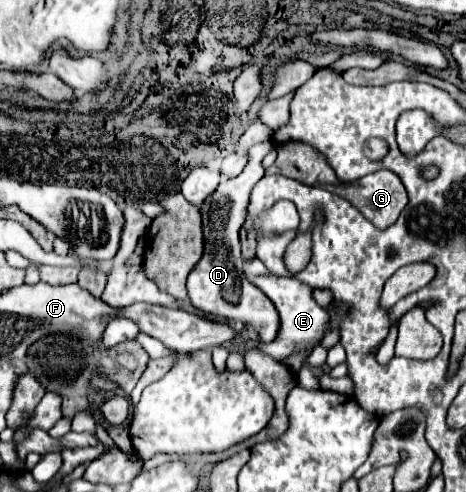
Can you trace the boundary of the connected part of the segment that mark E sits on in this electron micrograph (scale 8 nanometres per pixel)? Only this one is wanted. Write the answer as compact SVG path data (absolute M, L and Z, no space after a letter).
M258 276L252 280L278 308L280 314L280 332L274 342L262 344L262 350L270 354L276 360L290 358L290 354L298 354L302 350L310 350L318 346L328 332L328 322L330 316L324 308L320 308L312 296L312 288L300 282L296 276L286 276L286 278L276 278L276 276Z

